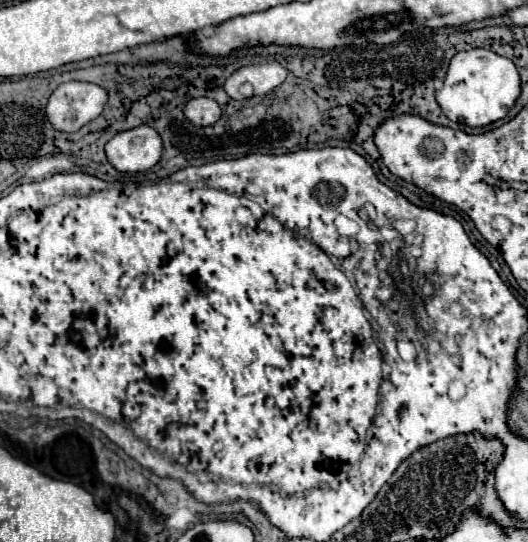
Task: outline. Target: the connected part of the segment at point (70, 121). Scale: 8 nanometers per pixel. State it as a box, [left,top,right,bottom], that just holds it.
[46,83,106,133]

